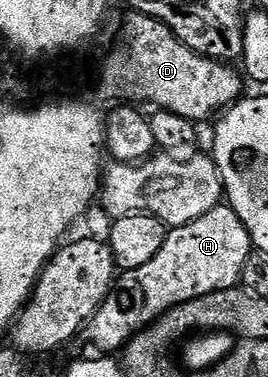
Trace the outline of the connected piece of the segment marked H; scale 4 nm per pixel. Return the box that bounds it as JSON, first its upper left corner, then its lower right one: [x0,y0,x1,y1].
[90,206,251,353]

